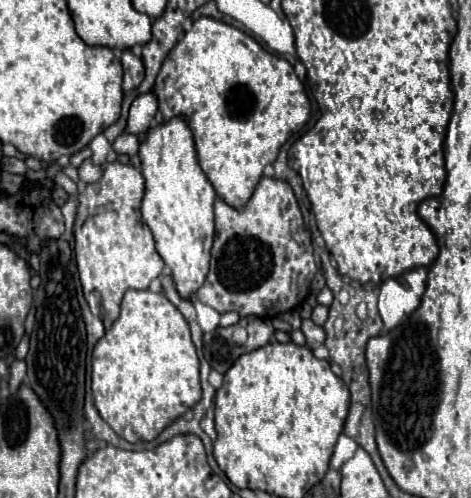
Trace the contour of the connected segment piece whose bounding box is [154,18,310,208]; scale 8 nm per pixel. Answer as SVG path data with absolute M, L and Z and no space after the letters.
M198 18L184 38L172 48L156 76L154 96L158 98L154 122L164 124L176 116L186 120L194 134L200 168L214 186L218 198L232 208L244 208L256 184L260 182L264 168L274 164L290 132L300 130L310 118L310 102L290 62L266 52L252 36L244 34L242 30L214 18Z

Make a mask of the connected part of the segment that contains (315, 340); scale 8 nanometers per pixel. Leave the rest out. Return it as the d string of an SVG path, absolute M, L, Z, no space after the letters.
M304 320L300 330L304 332L304 336L306 336L306 344L308 344L310 350L322 346L322 342L324 342L324 330L322 330L320 326L316 326L312 320Z

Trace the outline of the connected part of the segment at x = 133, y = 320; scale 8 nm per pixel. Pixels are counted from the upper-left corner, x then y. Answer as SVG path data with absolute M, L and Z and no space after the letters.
M128 290L122 298L120 318L98 340L92 352L92 396L104 422L128 442L154 440L172 420L180 418L200 400L200 372L190 328L178 308L164 296L150 290Z

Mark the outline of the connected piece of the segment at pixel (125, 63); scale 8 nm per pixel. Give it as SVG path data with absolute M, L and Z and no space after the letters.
M132 50L122 52L122 68L124 68L124 92L136 90L144 80L144 62Z

